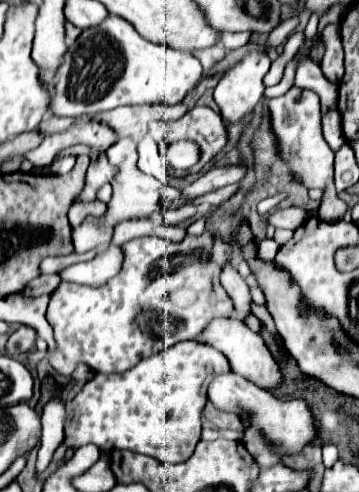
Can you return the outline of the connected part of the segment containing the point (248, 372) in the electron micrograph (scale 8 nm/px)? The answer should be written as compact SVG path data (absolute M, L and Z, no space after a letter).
M217 318L217 320L213 320L207 326L207 330L203 330L203 334L199 336L199 340L207 342L213 348L217 348L219 352L223 352L227 356L227 360L231 362L233 372L239 374L239 376L243 376L243 378L247 378L247 380L251 380L251 382L255 382L259 388L263 388L263 390L277 390L281 386L283 374L279 370L277 360L271 356L271 352L265 346L263 338L257 336L247 324L243 324L243 322L235 320L235 318L231 318L231 320Z

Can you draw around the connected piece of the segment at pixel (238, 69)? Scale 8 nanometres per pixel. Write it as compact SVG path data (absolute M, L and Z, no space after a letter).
M251 52L225 72L215 88L215 102L221 108L225 122L239 124L255 110L265 92L261 80L267 74L269 66L271 60L267 54Z

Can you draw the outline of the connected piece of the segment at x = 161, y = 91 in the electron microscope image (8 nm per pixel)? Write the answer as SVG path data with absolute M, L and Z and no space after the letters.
M109 16L99 28L83 30L59 68L51 112L55 116L83 116L135 104L179 104L201 82L201 62L171 46L145 40L131 22Z

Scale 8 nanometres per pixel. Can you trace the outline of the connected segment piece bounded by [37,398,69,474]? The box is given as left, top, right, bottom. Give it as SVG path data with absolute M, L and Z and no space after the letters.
M51 400L43 408L43 438L39 446L39 458L37 458L37 474L41 474L49 462L53 460L55 450L63 442L65 434L65 416L67 416L67 402L69 400Z

